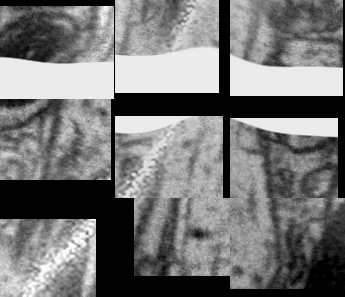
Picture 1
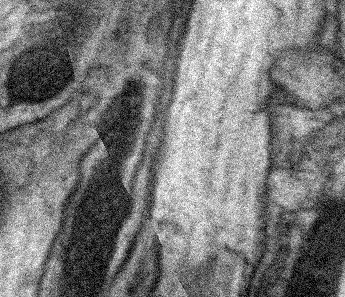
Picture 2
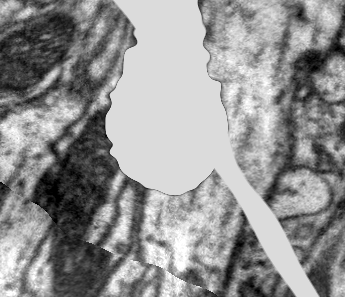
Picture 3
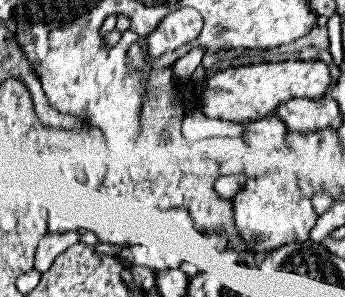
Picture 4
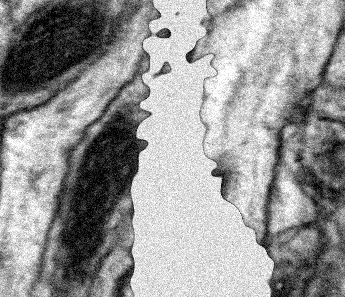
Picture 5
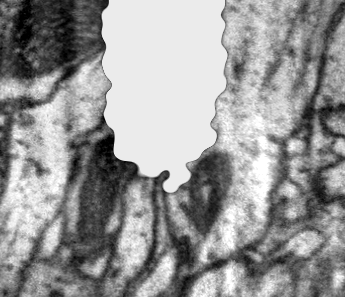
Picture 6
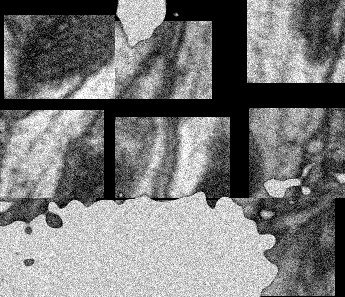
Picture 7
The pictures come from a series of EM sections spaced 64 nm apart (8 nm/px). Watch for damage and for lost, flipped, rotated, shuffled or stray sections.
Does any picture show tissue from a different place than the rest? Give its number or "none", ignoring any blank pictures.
4

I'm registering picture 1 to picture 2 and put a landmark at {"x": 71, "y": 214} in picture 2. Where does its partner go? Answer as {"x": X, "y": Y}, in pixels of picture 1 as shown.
{"x": 48, "y": 242}

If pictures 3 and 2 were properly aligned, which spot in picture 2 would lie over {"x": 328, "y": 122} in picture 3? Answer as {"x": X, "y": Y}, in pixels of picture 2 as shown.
{"x": 312, "y": 127}

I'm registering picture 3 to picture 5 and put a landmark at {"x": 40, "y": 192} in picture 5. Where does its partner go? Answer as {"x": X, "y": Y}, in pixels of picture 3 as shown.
{"x": 24, "y": 178}

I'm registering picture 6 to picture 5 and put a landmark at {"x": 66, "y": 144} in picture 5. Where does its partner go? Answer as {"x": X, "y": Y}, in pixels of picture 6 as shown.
{"x": 72, "y": 142}

